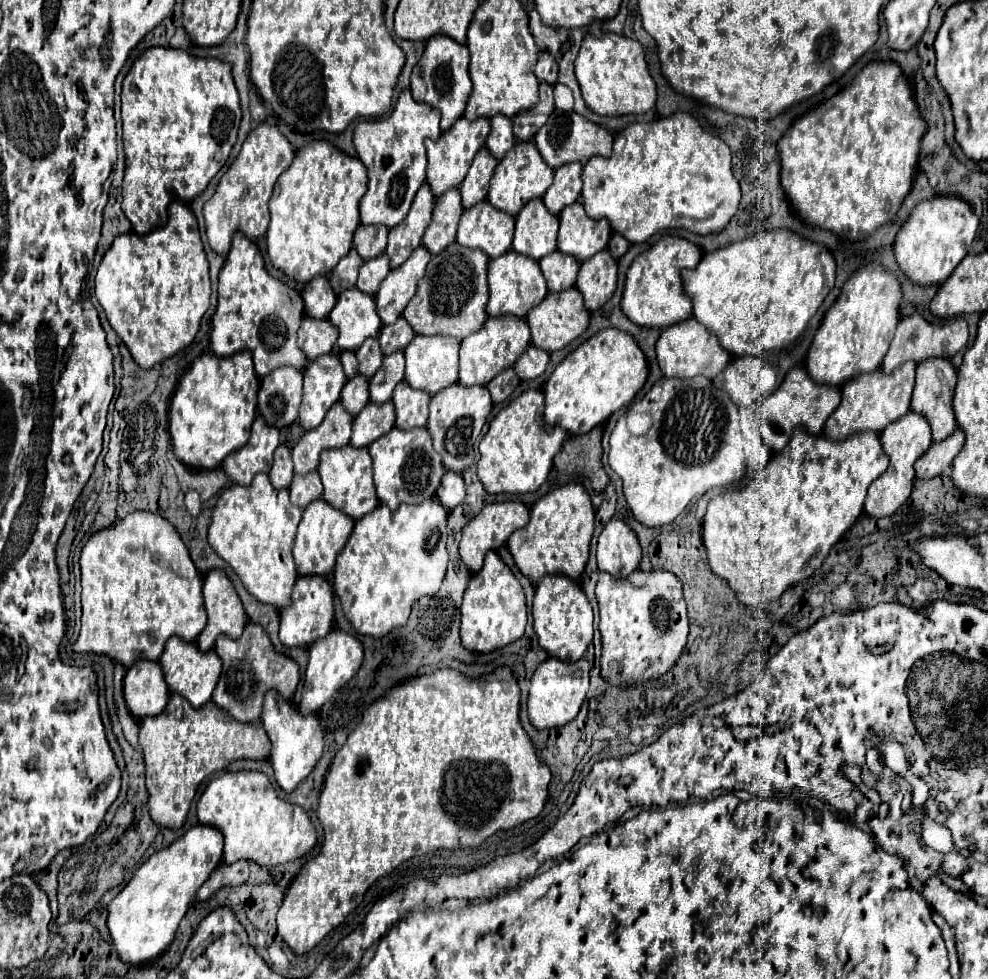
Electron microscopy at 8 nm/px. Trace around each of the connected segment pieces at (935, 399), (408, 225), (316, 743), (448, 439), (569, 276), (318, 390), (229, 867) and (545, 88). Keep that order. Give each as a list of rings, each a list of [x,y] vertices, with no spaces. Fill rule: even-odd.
[[[929,358],[917,366],[917,382],[915,382],[915,390],[913,390],[911,410],[921,414],[929,422],[935,442],[945,440],[957,428],[953,406],[951,406],[955,382],[957,382],[957,374],[955,374],[955,368],[951,366],[951,362],[947,358]]]
[[[425,182],[413,200],[409,216],[401,224],[389,230],[389,244],[385,252],[391,260],[391,268],[399,268],[411,256],[411,252],[417,246],[421,246],[423,232],[431,222],[433,204],[435,204],[435,196],[429,184]]]
[[[273,690],[265,694],[261,724],[271,740],[269,760],[275,770],[275,780],[285,792],[293,792],[297,784],[309,776],[309,772],[315,768],[317,760],[323,754],[323,732],[321,732],[319,720],[313,714],[301,716],[301,712],[297,712],[297,708],[289,704],[289,700],[283,700]]]
[[[453,384],[441,392],[437,392],[431,398],[429,404],[429,422],[427,422],[427,430],[433,436],[433,444],[435,450],[441,454],[443,458],[443,466],[445,470],[451,472],[463,472],[473,464],[475,458],[475,440],[481,434],[487,416],[491,412],[491,396],[489,390],[485,386],[461,386],[461,384]]]
[[[555,250],[543,260],[539,260],[539,266],[547,280],[549,292],[561,292],[575,286],[581,262],[577,262],[573,256],[565,256]]]
[[[335,354],[319,356],[305,368],[303,374],[305,378],[299,422],[305,430],[313,430],[317,424],[321,424],[331,404],[339,400],[339,392],[345,386],[345,374]]]
[[[239,860],[235,864],[219,864],[219,868],[209,876],[209,880],[199,888],[195,900],[209,900],[215,892],[219,892],[225,886],[239,886],[245,884],[249,876],[249,862]]]
[[[541,82],[539,84],[539,102],[525,110],[519,112],[513,118],[513,134],[519,142],[531,142],[533,136],[537,134],[537,130],[547,122],[547,118],[551,116],[551,112],[555,110],[553,106],[553,86]]]

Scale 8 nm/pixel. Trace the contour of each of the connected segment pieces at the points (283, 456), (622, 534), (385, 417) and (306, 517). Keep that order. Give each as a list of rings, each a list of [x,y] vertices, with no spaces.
[[[281,444],[277,448],[277,452],[273,454],[273,466],[269,470],[269,478],[275,488],[289,488],[289,484],[293,480],[293,460],[291,460],[291,452],[285,444]]]
[[[619,518],[605,524],[597,542],[597,566],[613,578],[627,578],[639,568],[641,546],[635,532]]]
[[[369,402],[361,414],[353,420],[351,446],[365,448],[375,442],[379,436],[385,436],[395,426],[395,406],[391,402],[373,404]]]
[[[317,500],[303,510],[303,520],[299,522],[295,544],[293,544],[293,558],[297,566],[297,574],[301,576],[329,576],[335,566],[337,552],[347,544],[355,520],[343,514],[341,510],[331,508],[325,500]]]

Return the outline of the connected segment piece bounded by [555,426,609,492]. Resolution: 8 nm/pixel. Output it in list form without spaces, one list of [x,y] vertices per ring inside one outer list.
[[[597,426],[583,436],[567,438],[561,452],[555,456],[555,470],[559,474],[583,474],[591,480],[595,492],[605,492],[609,476],[601,464],[601,434],[603,432]]]

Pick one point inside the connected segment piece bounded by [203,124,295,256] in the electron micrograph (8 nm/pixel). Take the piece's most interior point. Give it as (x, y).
(239, 204)

